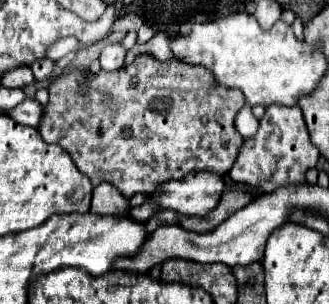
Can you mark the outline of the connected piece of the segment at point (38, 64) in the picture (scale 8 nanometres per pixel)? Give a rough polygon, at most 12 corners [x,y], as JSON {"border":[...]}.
{"border":[[41,58],[29,64],[35,80],[47,80],[53,72],[53,62]]}

